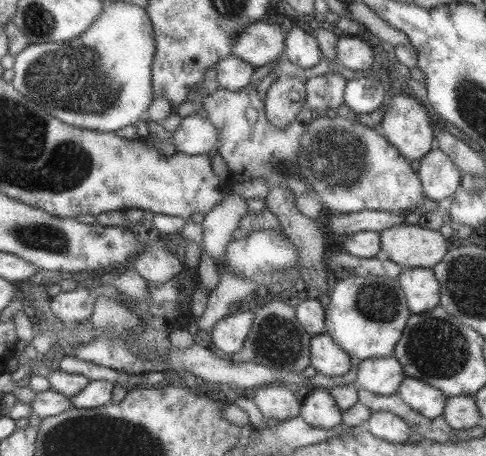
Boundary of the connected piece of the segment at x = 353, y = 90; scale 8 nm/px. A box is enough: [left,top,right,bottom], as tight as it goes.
[343,77,384,114]

